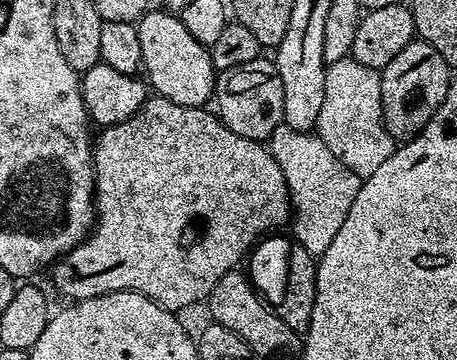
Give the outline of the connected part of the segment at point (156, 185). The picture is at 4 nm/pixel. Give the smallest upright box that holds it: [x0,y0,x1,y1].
[50,97,292,313]

